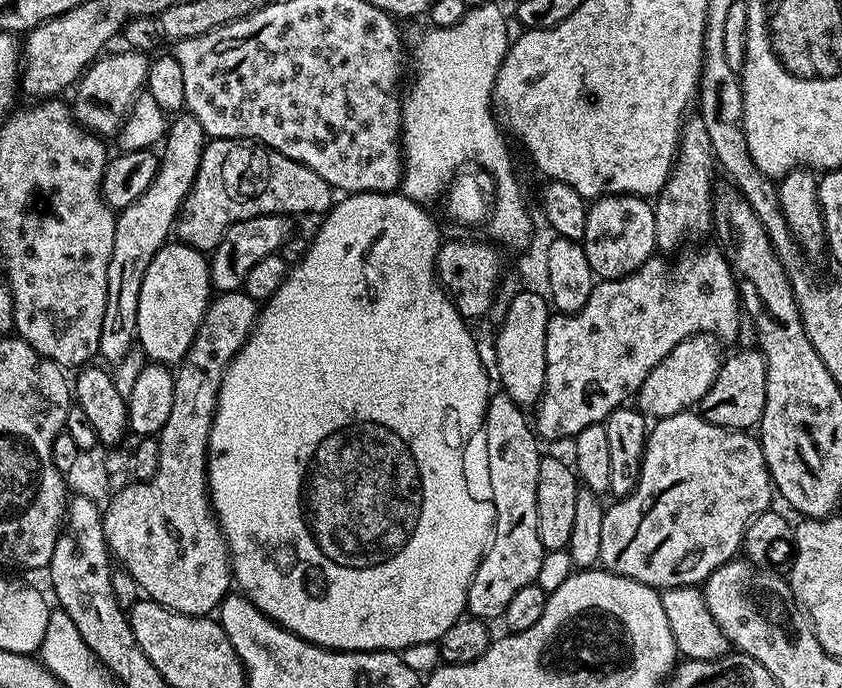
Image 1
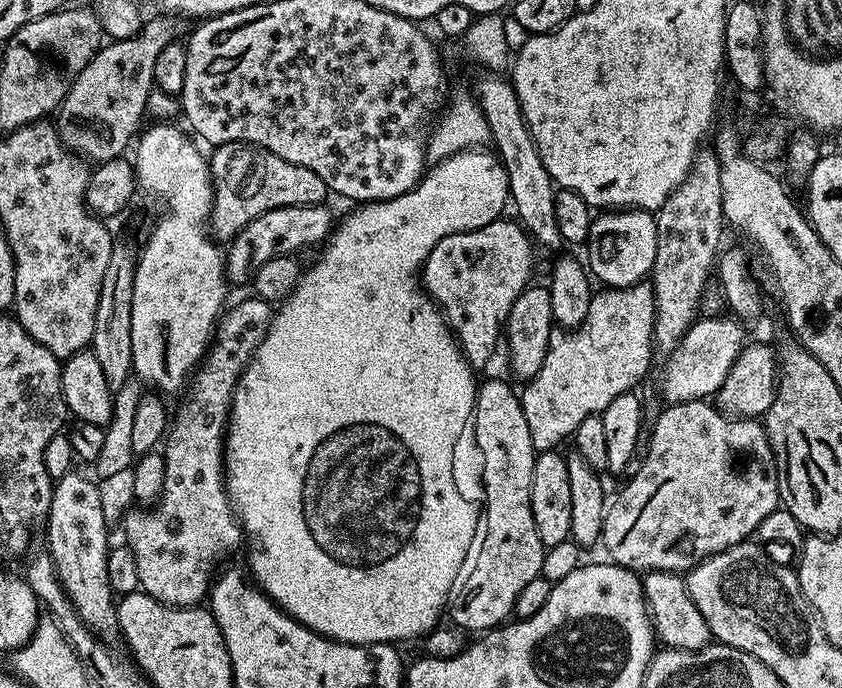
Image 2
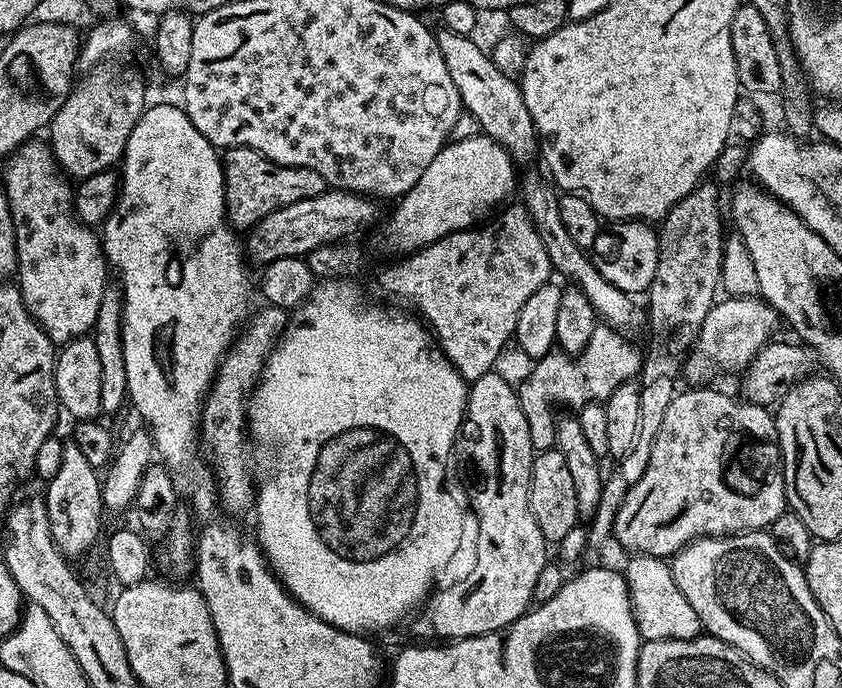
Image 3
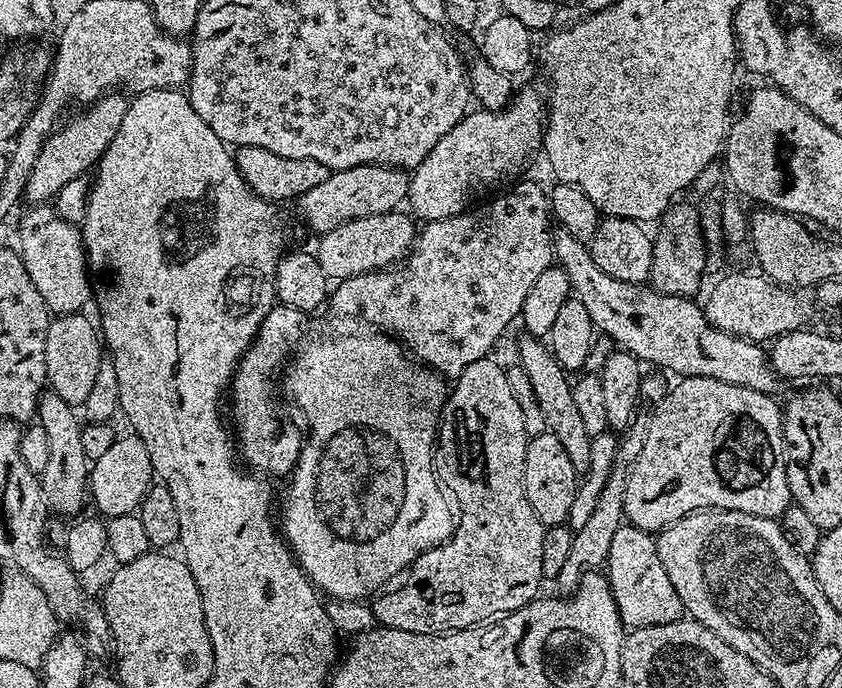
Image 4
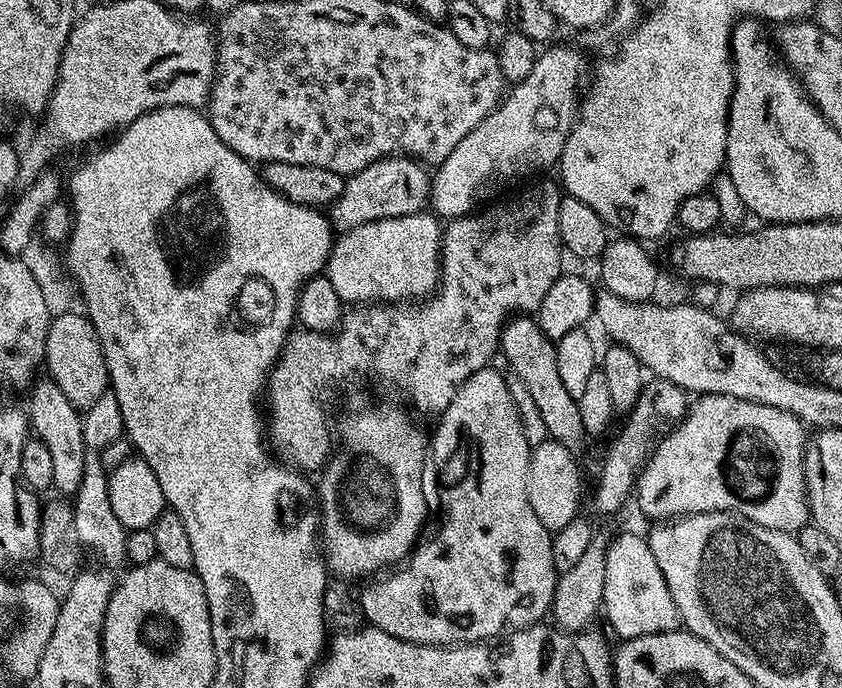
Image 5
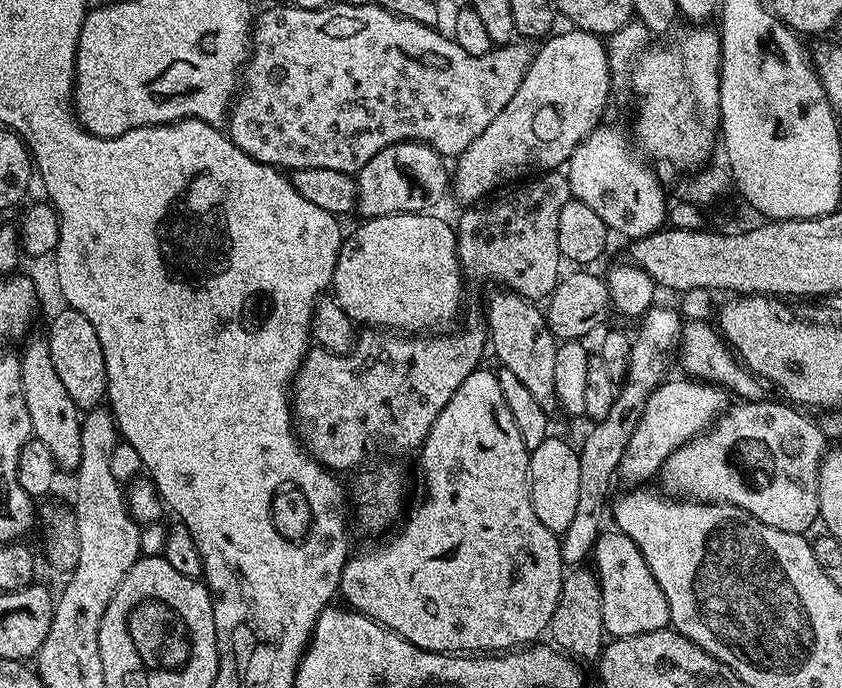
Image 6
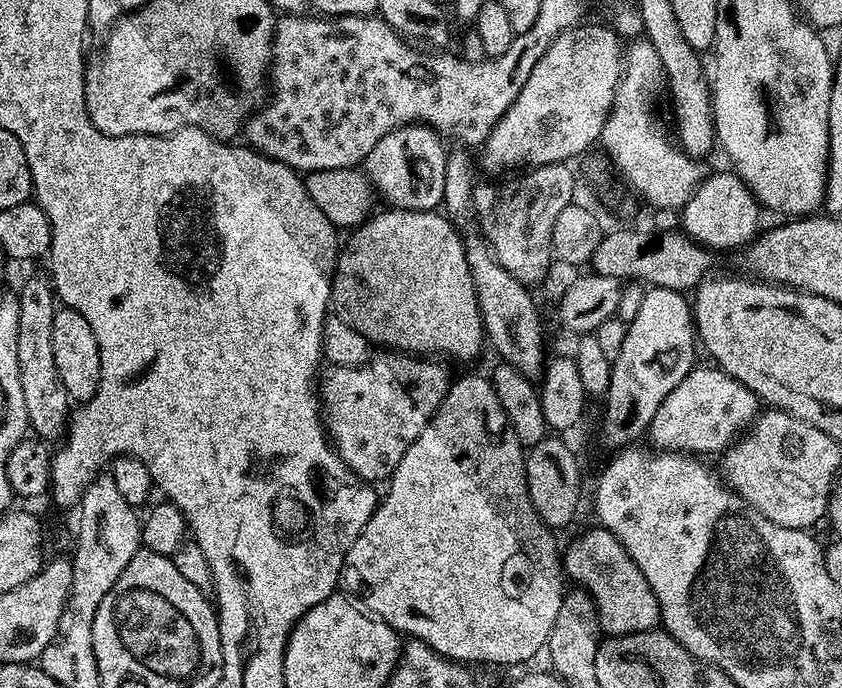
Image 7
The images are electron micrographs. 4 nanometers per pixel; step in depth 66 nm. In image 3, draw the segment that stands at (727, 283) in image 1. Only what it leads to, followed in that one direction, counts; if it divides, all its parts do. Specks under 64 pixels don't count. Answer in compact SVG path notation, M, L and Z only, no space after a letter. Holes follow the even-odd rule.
M598 326L590 334L590 342L586 342L580 355L571 357L567 352L553 350L531 365L532 373L528 380L518 384L518 395L522 414L526 414L526 426L530 426L533 453L554 447L558 419L556 407L559 404L564 410L579 410L587 404L599 404L608 400L618 386L629 383L639 373L642 352L628 340L631 339L623 332Z

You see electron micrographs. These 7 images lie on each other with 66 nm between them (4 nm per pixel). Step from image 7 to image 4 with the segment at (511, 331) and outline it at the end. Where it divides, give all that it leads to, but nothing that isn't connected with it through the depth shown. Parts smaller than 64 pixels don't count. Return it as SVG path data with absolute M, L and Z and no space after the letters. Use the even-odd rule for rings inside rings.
M524 338L524 341L521 342L520 364L524 367L523 379L532 387L532 393L538 402L551 439L557 440L562 450L566 450L577 474L588 473L591 468L594 438L586 434L586 425L583 424L578 410L576 393L573 385L568 385L569 373L565 372L564 367L557 362L551 347L536 338Z

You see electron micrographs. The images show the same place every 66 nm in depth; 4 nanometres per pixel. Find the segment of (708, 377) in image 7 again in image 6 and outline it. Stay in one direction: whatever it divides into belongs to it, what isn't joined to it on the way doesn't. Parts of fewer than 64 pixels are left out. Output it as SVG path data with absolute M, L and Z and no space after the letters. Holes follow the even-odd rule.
M681 377L676 380L672 380L673 378L665 379L647 399L646 409L642 412L642 418L639 419L637 429L634 430L630 441L626 444L626 450L622 454L622 461L619 462L617 468L617 477L620 482L626 482L625 485L638 486L649 483L648 480L655 477L655 470L663 467L666 458L678 446L684 445L687 441L707 431L727 409L730 396L721 385L708 384L695 378Z

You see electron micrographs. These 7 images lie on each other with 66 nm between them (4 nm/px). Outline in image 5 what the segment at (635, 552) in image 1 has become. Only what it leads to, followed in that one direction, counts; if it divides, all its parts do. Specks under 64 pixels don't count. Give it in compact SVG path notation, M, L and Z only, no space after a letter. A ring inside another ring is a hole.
M714 394L713 396L701 395L699 398L691 401L690 407L687 409L687 412L684 413L683 419L671 430L665 431L663 435L660 436L652 456L649 457L648 463L644 465L643 471L639 475L638 487L634 492L634 500L637 500L637 502L640 503L641 510L652 519L652 522L664 522L669 518L679 518L694 512L735 512L736 515L744 516L748 520L758 522L758 526L766 526L770 530L782 530L783 532L790 532L793 534L799 533L800 529L808 524L810 520L808 514L808 491L806 490L806 478L804 477L804 449L806 447L806 436L804 440L804 432L806 433L805 425L800 423L799 418L791 416L786 410L778 410L774 406L762 406L758 402L750 402L749 400L743 400L742 398L730 398L729 396L723 396L722 394Z

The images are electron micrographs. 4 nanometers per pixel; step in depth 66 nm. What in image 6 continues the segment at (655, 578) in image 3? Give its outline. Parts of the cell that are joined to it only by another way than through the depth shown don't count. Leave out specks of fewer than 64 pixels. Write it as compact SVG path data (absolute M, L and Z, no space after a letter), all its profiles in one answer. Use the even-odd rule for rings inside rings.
M601 531L590 555L591 563L596 563L594 568L601 586L605 633L609 637L619 638L669 627L670 606L666 602L666 594L662 594L662 586L658 586L650 566L646 566L642 550L638 550L636 543L625 532L611 531Z

